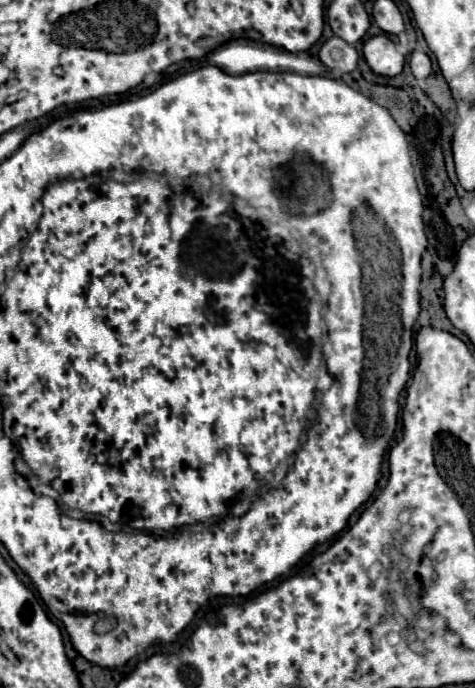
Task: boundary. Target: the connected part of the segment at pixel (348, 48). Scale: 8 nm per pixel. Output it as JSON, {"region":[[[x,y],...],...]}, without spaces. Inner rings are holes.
{"region":[[[331,37],[329,41],[323,43],[321,51],[319,51],[319,59],[329,67],[329,69],[341,69],[345,73],[353,71],[357,67],[359,55],[355,51],[353,45],[345,43],[343,39]]]}

